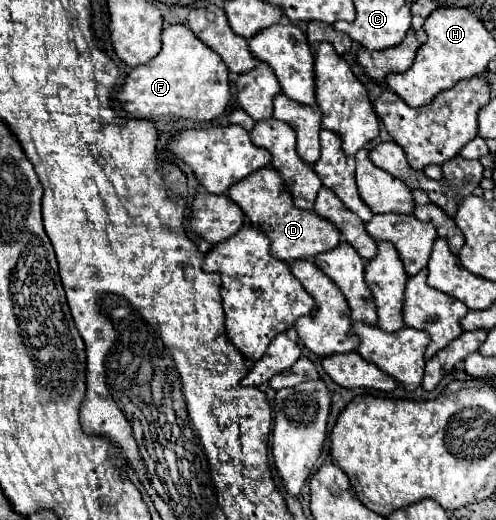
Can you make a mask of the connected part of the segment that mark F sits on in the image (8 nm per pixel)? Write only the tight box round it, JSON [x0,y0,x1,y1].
[118,24,228,122]

